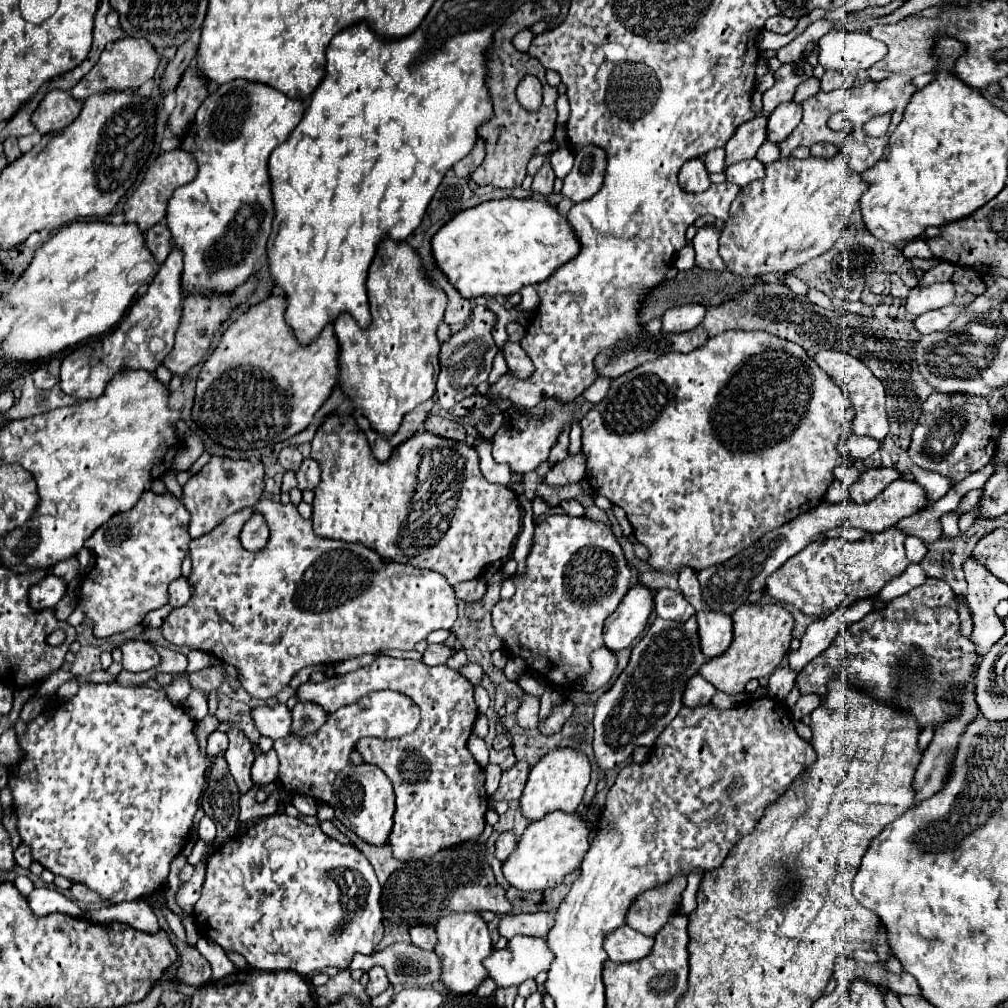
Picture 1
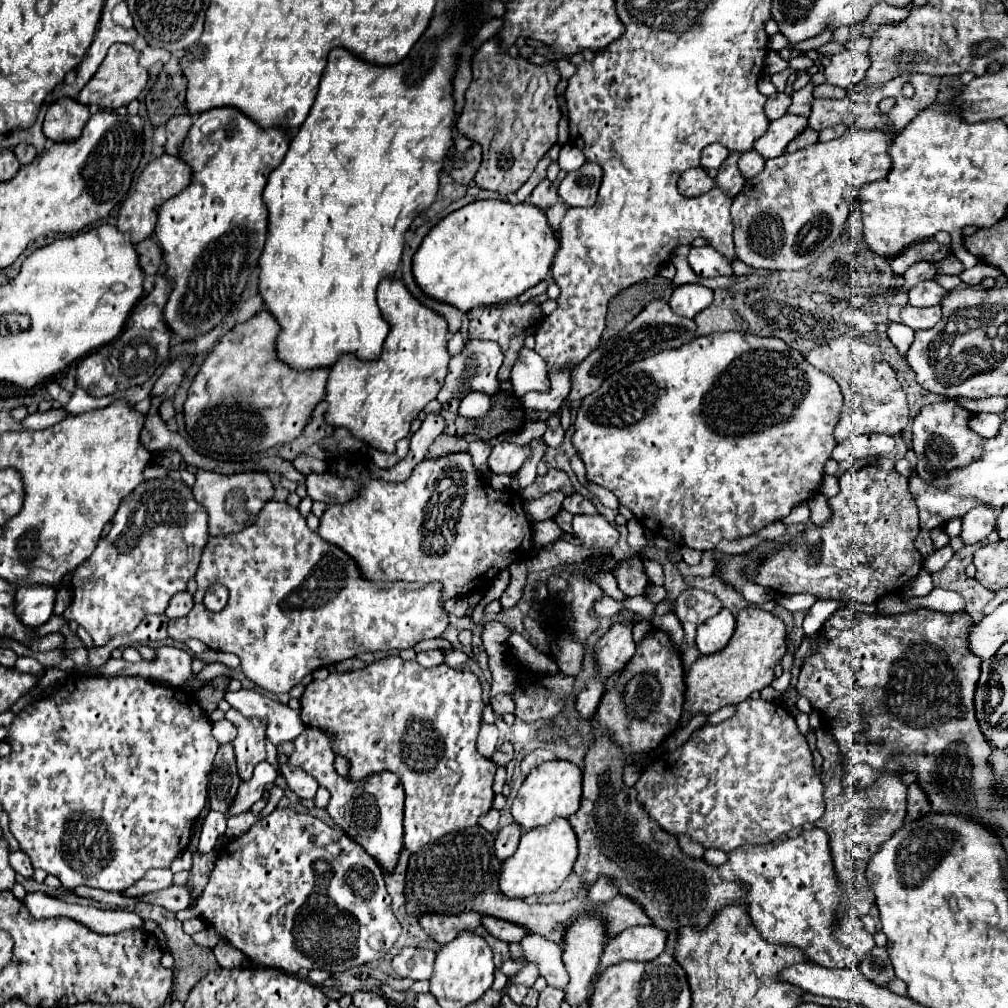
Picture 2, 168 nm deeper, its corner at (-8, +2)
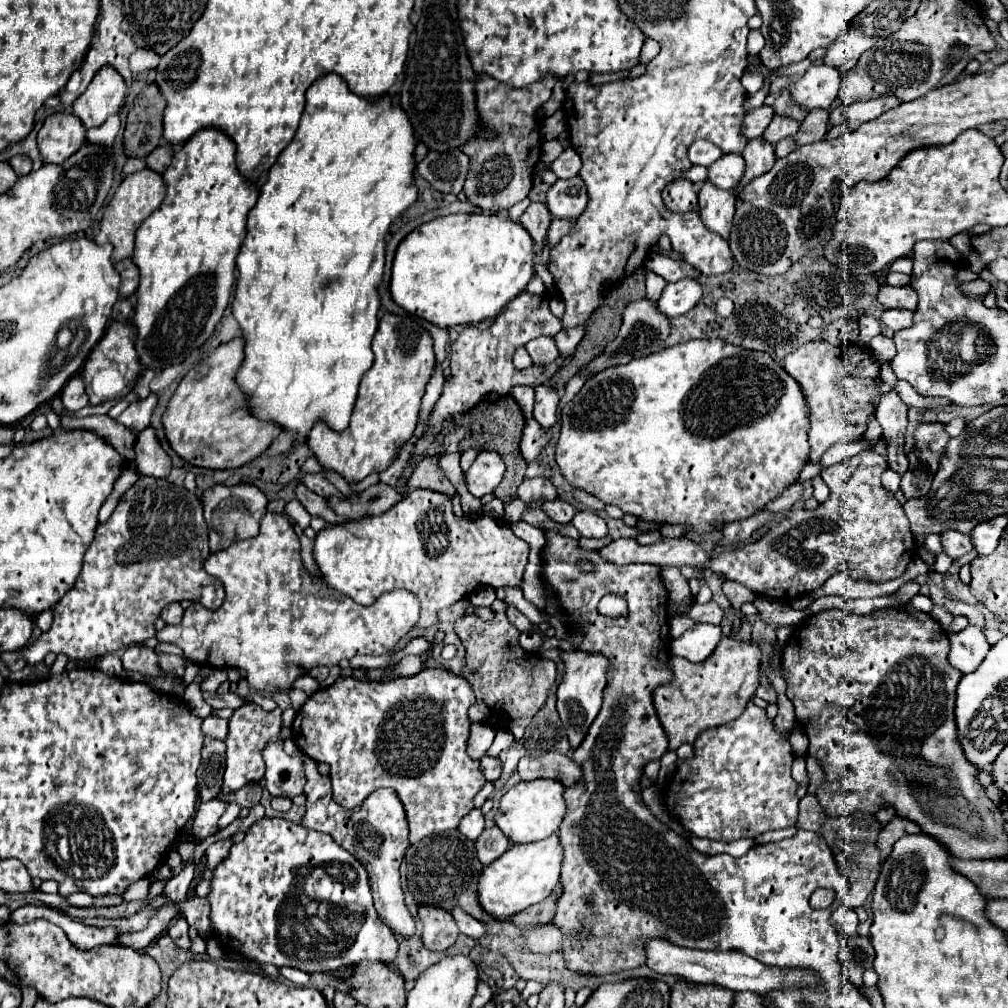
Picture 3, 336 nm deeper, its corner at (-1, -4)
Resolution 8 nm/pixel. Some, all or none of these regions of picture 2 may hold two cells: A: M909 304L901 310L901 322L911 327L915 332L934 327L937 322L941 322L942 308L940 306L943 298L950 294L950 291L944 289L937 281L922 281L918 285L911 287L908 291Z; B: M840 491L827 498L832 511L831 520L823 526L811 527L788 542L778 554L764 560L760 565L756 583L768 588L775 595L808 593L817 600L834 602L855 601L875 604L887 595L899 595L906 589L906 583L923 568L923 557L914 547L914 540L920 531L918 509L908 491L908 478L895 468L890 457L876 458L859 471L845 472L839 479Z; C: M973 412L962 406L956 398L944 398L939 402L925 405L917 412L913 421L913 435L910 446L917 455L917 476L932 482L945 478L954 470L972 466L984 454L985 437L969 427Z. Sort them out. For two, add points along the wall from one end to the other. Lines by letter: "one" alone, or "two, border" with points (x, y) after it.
A: two, border (908, 304), (918, 307), (939, 305)
B: one
C: one

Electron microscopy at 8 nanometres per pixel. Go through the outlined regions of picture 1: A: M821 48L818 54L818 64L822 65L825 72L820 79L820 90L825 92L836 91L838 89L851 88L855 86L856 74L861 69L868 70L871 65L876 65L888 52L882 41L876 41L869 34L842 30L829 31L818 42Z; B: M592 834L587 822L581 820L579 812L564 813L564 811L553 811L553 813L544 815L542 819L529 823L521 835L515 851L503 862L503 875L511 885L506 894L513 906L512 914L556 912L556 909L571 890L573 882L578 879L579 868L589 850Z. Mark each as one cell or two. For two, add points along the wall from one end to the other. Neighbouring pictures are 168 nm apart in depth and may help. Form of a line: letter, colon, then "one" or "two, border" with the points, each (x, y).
A: two, border (825, 71), (837, 70), (841, 73), (853, 74), (855, 76)
B: two, border (578, 870), (572, 870), (558, 884), (552, 887), (533, 891), (511, 887)

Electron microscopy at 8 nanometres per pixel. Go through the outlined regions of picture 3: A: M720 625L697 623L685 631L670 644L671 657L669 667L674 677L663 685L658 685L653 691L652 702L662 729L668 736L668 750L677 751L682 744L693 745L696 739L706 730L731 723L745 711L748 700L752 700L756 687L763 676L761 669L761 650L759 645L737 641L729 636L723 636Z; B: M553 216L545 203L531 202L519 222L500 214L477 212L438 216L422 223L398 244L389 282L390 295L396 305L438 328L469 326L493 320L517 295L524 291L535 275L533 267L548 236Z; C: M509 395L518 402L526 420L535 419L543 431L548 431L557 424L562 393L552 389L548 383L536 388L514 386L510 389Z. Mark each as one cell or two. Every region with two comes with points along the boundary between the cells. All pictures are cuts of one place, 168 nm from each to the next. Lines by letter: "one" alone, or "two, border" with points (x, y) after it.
A: two, border (723, 636), (712, 652), (699, 663), (691, 662), (683, 656), (671, 655)
B: two, border (519, 222), (533, 241), (532, 249), (537, 255)
C: two, border (535, 388), (533, 403), (533, 417)

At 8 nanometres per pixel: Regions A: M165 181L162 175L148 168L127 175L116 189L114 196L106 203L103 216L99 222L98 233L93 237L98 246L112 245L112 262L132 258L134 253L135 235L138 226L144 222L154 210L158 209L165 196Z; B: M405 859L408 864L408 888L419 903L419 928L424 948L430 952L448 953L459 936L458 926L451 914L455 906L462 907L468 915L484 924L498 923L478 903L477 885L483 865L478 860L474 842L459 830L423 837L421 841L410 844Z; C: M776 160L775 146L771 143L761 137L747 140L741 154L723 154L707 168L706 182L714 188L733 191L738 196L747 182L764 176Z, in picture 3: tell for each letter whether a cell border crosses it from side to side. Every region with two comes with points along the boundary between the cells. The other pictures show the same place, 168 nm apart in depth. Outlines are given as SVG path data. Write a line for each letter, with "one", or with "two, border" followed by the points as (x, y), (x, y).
A: one
B: two, border (419, 906), (422, 904), (432, 905), (446, 908), (450, 912)
C: two, border (741, 153), (744, 161), (743, 172), (733, 190)

